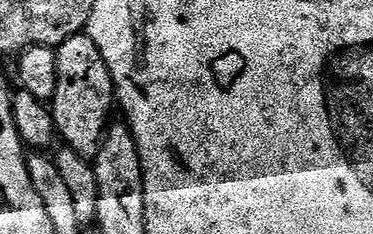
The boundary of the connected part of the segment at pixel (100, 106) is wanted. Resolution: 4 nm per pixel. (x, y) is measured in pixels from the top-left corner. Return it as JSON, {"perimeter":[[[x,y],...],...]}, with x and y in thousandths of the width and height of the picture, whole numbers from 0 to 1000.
{"perimeter":[[[228,141],[177,167],[161,201],[145,205],[153,286],[153,372],[131,427],[131,470],[155,590],[206,650],[220,679],[252,684],[276,581],[300,513],[298,453],[311,453],[308,350],[271,244],[271,209]]]}

